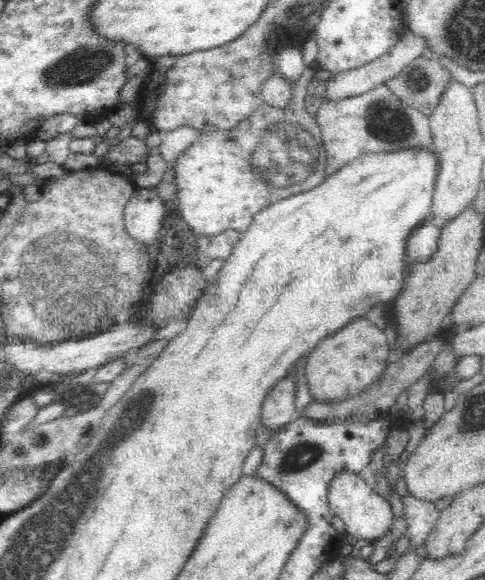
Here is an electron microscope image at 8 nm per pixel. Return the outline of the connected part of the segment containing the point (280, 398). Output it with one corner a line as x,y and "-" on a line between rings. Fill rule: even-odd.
286,376
272,387
262,403
260,424
271,433
281,430
286,423
300,418
296,412
296,376

